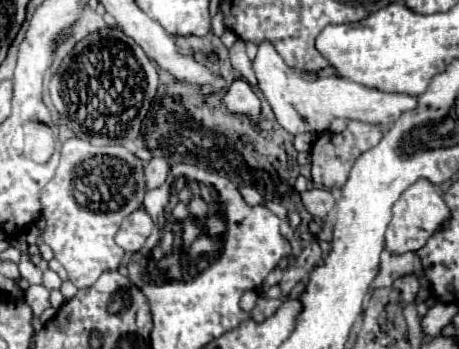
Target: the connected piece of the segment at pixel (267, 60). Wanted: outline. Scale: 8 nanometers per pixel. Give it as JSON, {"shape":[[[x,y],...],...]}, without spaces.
{"shape":[[[270,41],[258,43],[258,53],[252,61],[254,73],[258,79],[258,91],[266,97],[272,107],[276,121],[292,135],[298,133],[326,133],[332,119],[358,119],[364,123],[394,123],[400,113],[412,111],[418,107],[418,97],[404,93],[384,93],[358,85],[344,77],[322,77],[316,81],[306,81],[298,71],[288,67]]]}

